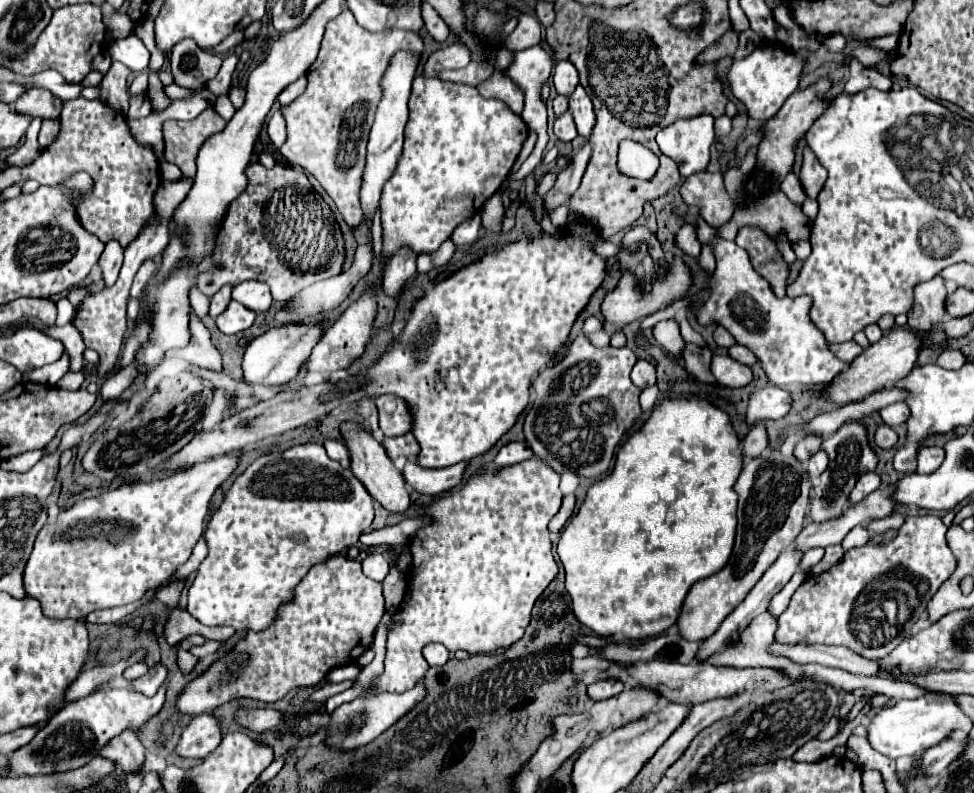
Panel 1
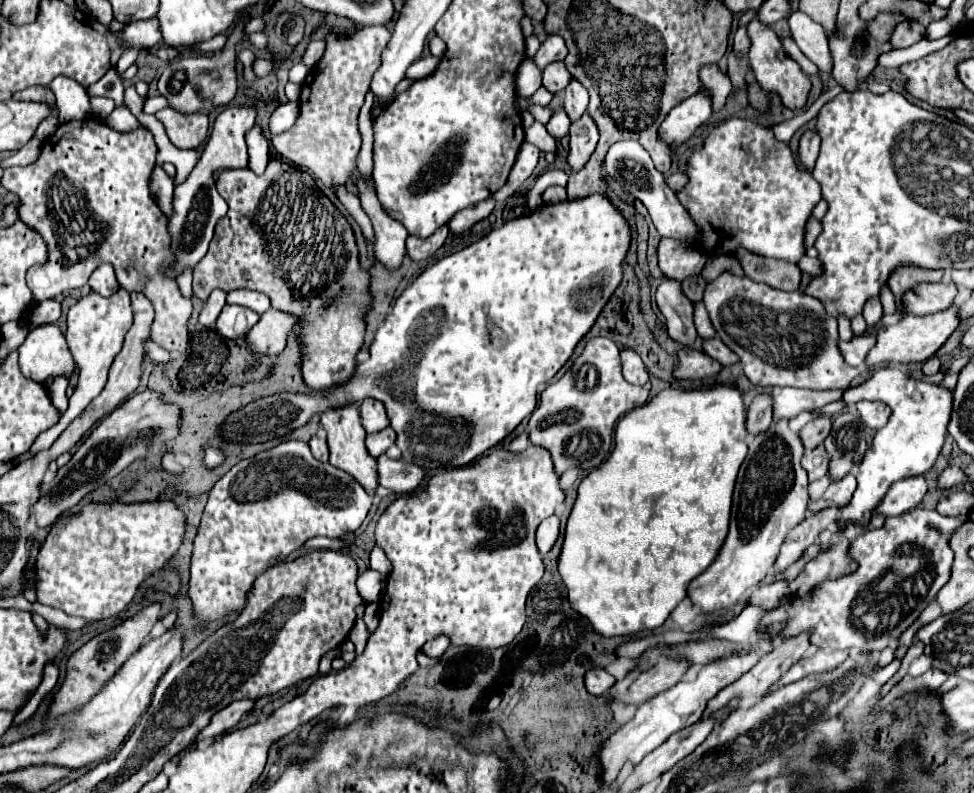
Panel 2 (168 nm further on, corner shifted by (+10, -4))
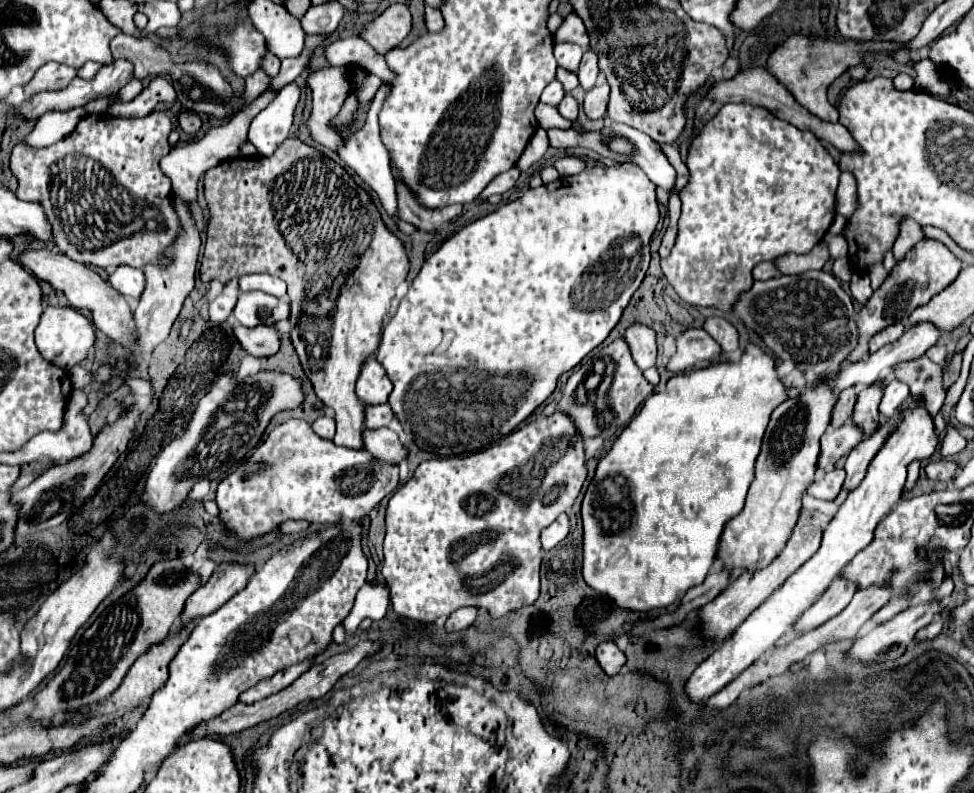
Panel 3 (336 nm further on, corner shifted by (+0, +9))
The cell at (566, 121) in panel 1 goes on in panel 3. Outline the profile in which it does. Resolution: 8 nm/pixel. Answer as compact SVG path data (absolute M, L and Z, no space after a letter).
M566 95L566 97L560 101L558 111L560 111L562 117L566 117L566 119L570 119L570 121L576 121L576 117L578 117L578 101L576 101L572 95Z

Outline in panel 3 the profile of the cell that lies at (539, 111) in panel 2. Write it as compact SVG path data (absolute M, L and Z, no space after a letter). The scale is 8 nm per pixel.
M552 81L552 83L548 83L548 85L546 85L546 89L542 91L540 101L550 103L550 105L554 105L554 107L556 107L556 105L562 101L562 97L564 97L564 89L562 89L562 85L560 85L558 81Z

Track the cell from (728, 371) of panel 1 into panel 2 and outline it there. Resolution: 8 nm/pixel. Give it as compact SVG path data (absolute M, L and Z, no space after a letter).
M680 348L678 364L674 368L674 378L676 380L682 380L682 378L700 380L700 378L716 376L720 370L722 370L722 364L718 364L714 358L706 356L704 352L694 350L694 348Z

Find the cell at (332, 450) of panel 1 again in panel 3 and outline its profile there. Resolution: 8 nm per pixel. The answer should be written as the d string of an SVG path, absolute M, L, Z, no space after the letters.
M320 417L312 423L312 429L318 437L322 439L334 439L334 419L328 419L328 417Z

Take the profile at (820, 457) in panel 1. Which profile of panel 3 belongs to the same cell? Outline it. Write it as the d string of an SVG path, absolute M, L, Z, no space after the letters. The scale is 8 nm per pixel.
M844 423L840 429L828 429L820 439L818 467L824 471L832 469L834 463L852 447L856 447L860 441L862 441L860 429L852 427L852 423Z

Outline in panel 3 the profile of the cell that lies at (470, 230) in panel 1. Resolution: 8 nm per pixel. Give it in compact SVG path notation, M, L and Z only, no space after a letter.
M512 167L512 171L506 171L504 175L498 175L498 177L496 177L496 179L492 179L492 183L490 183L482 193L480 193L480 199L482 199L482 201L486 201L490 195L506 193L508 189L512 189L512 187L514 187L514 183L516 183L518 175L520 175L520 171L518 171L516 167Z

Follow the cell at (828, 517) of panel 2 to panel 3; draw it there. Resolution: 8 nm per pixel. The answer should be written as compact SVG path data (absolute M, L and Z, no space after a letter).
M888 419L874 435L860 441L860 445L850 451L850 455L846 459L846 467L844 467L846 481L844 481L842 491L854 491L860 485L860 481L866 475L868 463L872 461L872 455L876 455L876 451L880 449L880 443L884 443L884 435L888 435L888 423L892 423L892 419Z

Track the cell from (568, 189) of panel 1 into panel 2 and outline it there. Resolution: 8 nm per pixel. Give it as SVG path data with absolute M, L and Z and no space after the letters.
M582 116L570 126L570 156L568 162L574 172L578 172L588 158L592 156L598 142L598 126L594 124L592 116Z

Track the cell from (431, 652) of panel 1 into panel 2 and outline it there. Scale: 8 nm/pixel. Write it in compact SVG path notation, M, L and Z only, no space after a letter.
M436 636L434 640L426 642L422 650L424 650L430 658L438 658L438 656L444 654L444 650L446 650L448 646L450 646L450 640L446 640L446 636Z

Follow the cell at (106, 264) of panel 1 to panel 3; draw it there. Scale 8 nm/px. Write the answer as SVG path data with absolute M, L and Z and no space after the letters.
M120 265L108 275L108 283L118 293L138 299L140 293L144 291L144 273L142 273L142 269L136 269L130 265Z

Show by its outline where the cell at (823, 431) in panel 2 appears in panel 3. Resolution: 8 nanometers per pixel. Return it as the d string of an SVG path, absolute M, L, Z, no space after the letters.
M850 387L850 389L844 389L840 395L838 395L838 401L832 409L832 419L830 419L830 427L838 429L844 425L844 421L848 419L848 415L852 415L852 403L856 403L856 391Z

